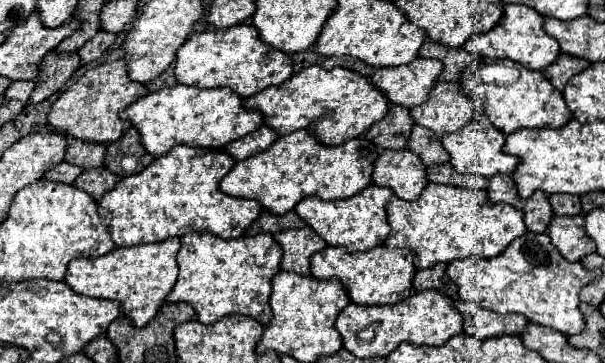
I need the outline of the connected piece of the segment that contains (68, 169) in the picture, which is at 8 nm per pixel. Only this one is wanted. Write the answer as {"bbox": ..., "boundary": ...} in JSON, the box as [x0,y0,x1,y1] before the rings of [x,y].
{"bbox":[45,162,83,182],"boundary":[[[61,162],[59,166],[55,166],[55,168],[51,168],[47,174],[45,174],[45,178],[47,180],[57,180],[57,182],[75,182],[75,178],[79,178],[79,174],[83,172],[83,168],[81,166],[73,166],[73,164],[69,164],[69,162]]]}

